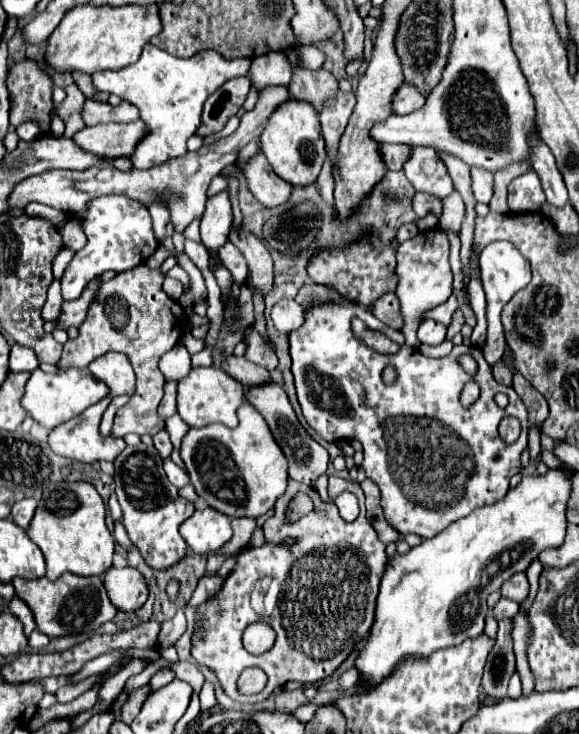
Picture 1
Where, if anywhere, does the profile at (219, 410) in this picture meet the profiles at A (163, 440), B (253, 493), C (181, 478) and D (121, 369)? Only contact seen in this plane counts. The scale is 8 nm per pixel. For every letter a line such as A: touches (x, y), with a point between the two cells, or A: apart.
A: apart
B: touches (221, 423)
C: apart
D: apart

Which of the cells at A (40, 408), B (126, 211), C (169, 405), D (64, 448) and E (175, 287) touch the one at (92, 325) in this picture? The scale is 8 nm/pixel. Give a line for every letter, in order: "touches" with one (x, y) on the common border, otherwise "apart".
A: touches (72, 367)
B: touches (131, 268)
C: touches (160, 402)
D: touches (114, 437)
E: touches (165, 291)

